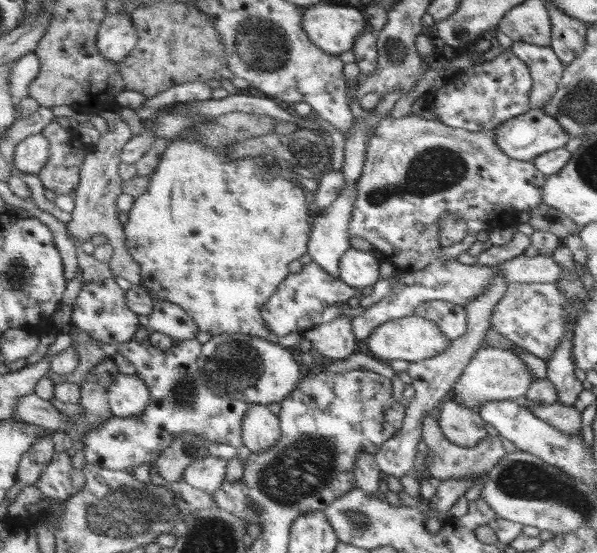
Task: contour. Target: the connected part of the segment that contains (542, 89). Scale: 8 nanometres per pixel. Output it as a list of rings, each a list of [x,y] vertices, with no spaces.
[[[512,42],[510,52],[516,54],[528,68],[532,88],[528,94],[530,110],[542,110],[552,94],[558,90],[558,82],[564,72],[564,64],[556,58],[550,46],[534,46],[526,42]]]

